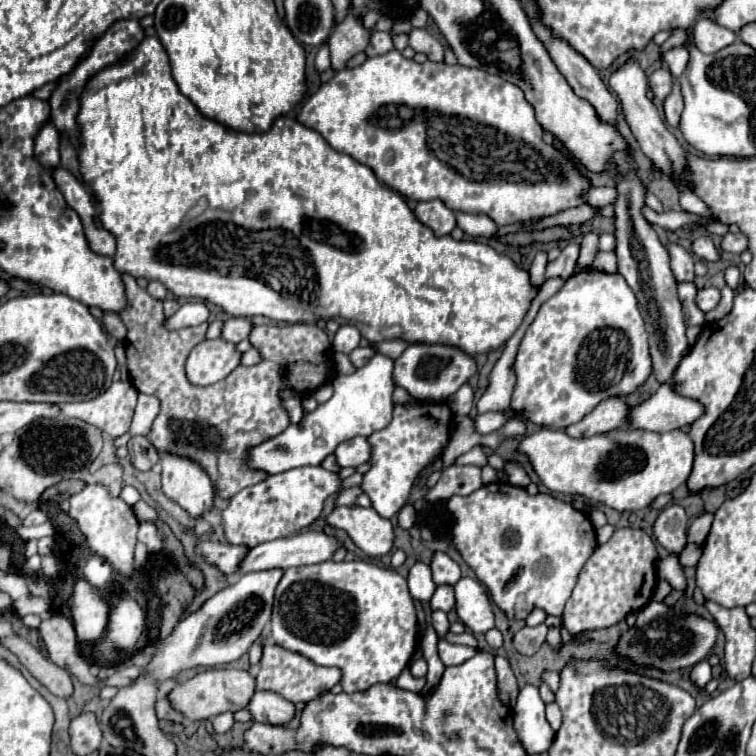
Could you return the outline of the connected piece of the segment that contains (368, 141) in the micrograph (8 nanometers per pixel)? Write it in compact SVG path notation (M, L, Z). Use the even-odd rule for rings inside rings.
M391 50L383 56L375 56L375 58L367 58L361 66L355 68L345 68L339 70L329 82L325 82L301 108L299 122L303 122L305 126L313 128L315 132L319 132L327 144L341 152L341 154L349 154L353 160L357 160L359 164L365 164L367 168L373 170L373 174L377 176L379 182L387 184L389 188L397 190L401 196L407 196L411 200L423 202L423 200L435 200L439 198L441 202L445 202L447 208L455 210L455 212L469 212L469 214L485 214L489 216L497 226L505 226L511 222L519 222L519 220L533 220L533 218L545 218L545 216L553 216L557 212L563 212L567 208L573 206L581 206L583 204L583 192L589 188L589 180L585 176L581 176L575 168L575 162L571 158L567 158L563 152L555 150L553 146L547 146L541 138L541 126L535 120L533 114L533 106L525 100L523 92L519 86L509 84L507 80L501 80L501 76L489 74L485 70L479 68L467 68L461 64L455 66L447 66L447 64L435 64L435 62L425 62L425 64L417 64L415 60L407 60L401 56L401 52Z

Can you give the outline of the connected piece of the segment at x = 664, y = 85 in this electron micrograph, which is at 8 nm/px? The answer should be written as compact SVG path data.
M659 68L649 76L649 88L653 92L653 96L663 102L667 98L667 94L671 92L671 72L667 68Z

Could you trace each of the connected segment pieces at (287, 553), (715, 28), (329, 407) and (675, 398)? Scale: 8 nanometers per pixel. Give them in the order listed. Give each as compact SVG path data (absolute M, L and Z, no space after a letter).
M301 532L301 534L295 534L291 538L263 542L263 544L249 550L247 558L241 564L241 574L247 574L251 570L269 570L269 568L283 568L285 570L291 566L325 562L325 560L331 560L335 550L339 550L341 546L343 546L343 542L339 542L333 534L325 534L325 532Z
M699 18L695 22L695 44L705 54L719 52L721 48L733 44L735 40L737 40L735 32L721 28L719 24L711 22L709 18Z
M379 352L363 368L355 370L353 374L337 376L333 380L333 396L327 402L319 404L313 412L305 412L305 416L301 418L299 424L289 424L289 428L285 428L285 432L279 432L275 438L261 442L257 448L251 448L245 456L245 466L249 470L259 470L269 476L281 474L281 472L287 472L287 470L299 468L299 466L319 466L325 460L325 456L329 456L337 448L337 444L345 442L347 438L369 436L371 432L385 428L391 422L391 414L393 414L391 394L393 394L395 384L393 384L391 376L393 376L393 360Z
M669 384L659 386L659 390L637 404L629 416L629 428L643 428L655 432L667 432L691 426L705 414L705 406L697 400L679 396L671 392Z

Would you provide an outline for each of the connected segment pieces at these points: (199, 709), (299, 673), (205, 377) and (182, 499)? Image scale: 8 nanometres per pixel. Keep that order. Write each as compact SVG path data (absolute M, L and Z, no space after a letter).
M221 668L221 670L207 670L191 680L179 684L171 694L169 700L175 710L179 710L189 720L207 720L223 712L237 712L241 708L247 708L249 700L255 692L255 676L251 676L247 670L235 670L235 668Z
M265 646L263 658L261 658L261 670L257 674L257 690L271 690L281 694L285 700L297 704L297 702L309 702L321 696L323 692L329 692L341 678L339 668L325 668L317 666L311 660L289 652L281 646Z
M203 340L193 348L187 360L187 378L193 384L207 386L223 380L241 362L241 352L227 340Z
M175 452L161 454L163 492L185 508L191 516L201 516L213 504L213 484L195 460L177 456Z

